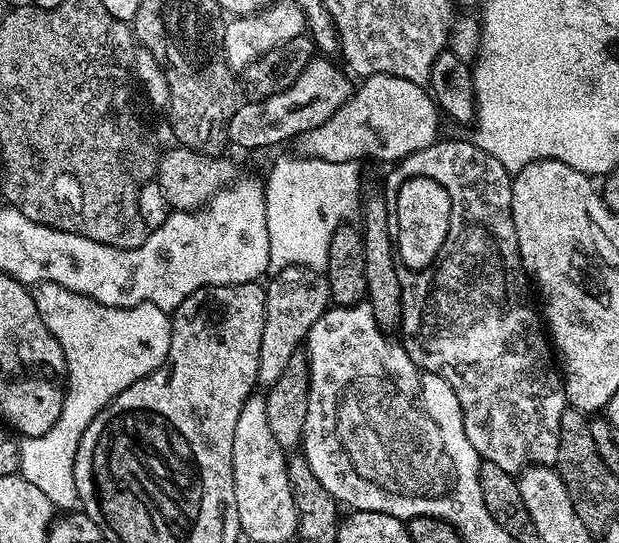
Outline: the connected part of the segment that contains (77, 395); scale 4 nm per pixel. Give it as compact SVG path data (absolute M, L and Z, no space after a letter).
M44 283L32 289L33 301L39 310L39 318L43 318L43 326L51 330L51 334L59 342L65 359L67 383L63 410L59 414L59 422L47 430L42 436L21 436L17 449L17 466L19 475L31 486L39 486L43 494L57 510L73 510L78 507L77 491L75 490L75 454L79 450L79 442L91 426L91 422L113 401L127 386L139 382L144 376L151 375L161 364L165 363L171 346L171 330L173 322L166 309L154 304L140 304L134 308L116 308L103 306L89 296L67 290L58 284Z

